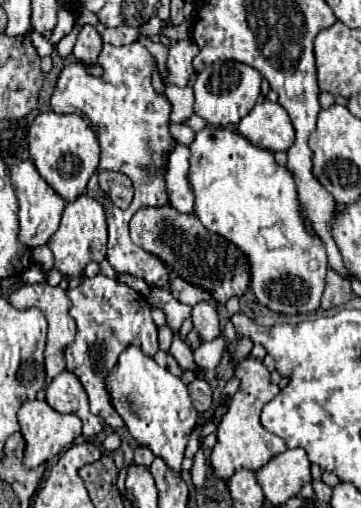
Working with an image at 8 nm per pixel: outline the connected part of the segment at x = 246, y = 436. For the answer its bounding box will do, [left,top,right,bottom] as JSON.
[209,357,287,481]

